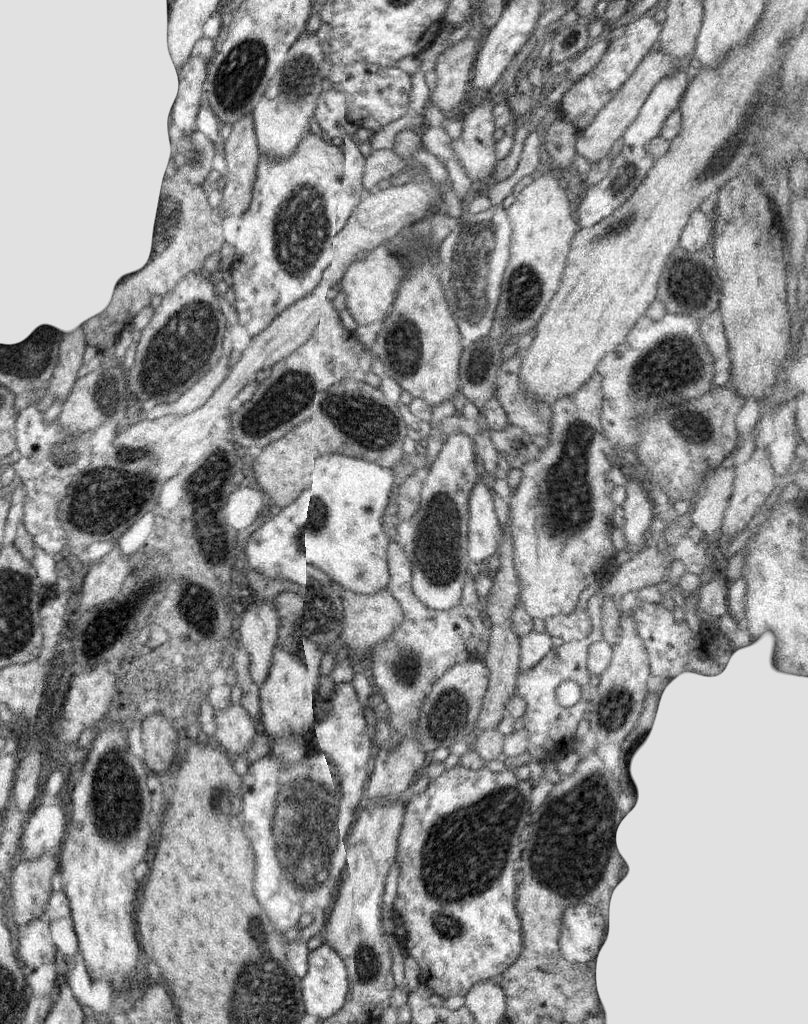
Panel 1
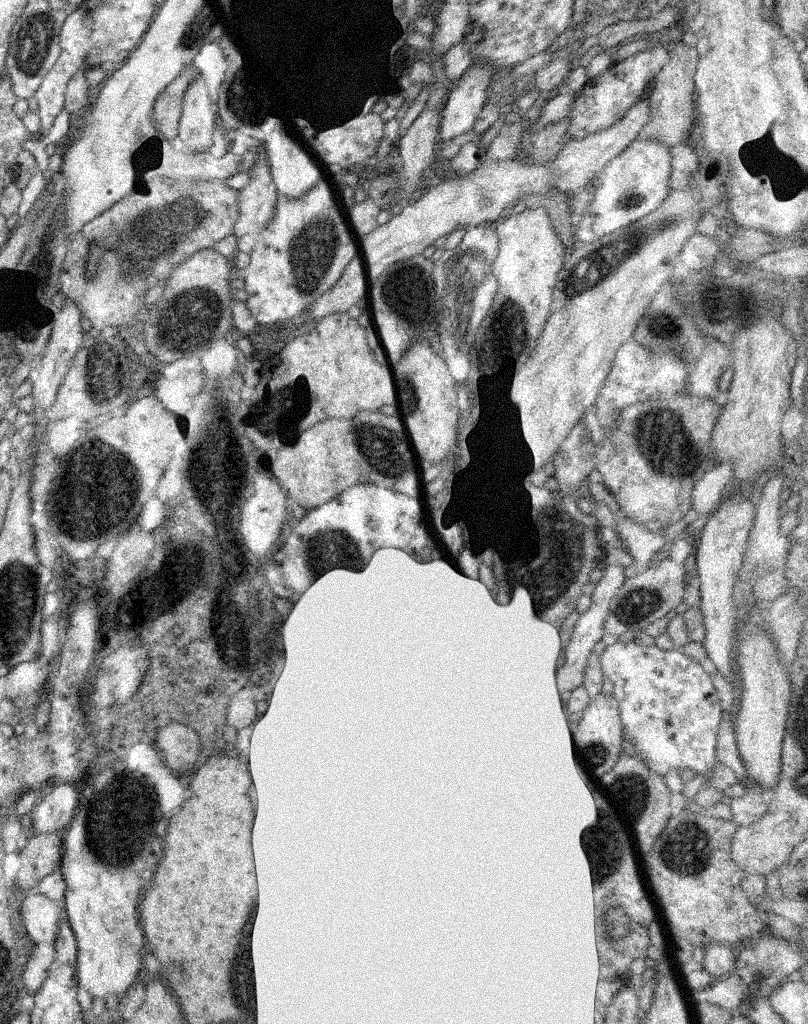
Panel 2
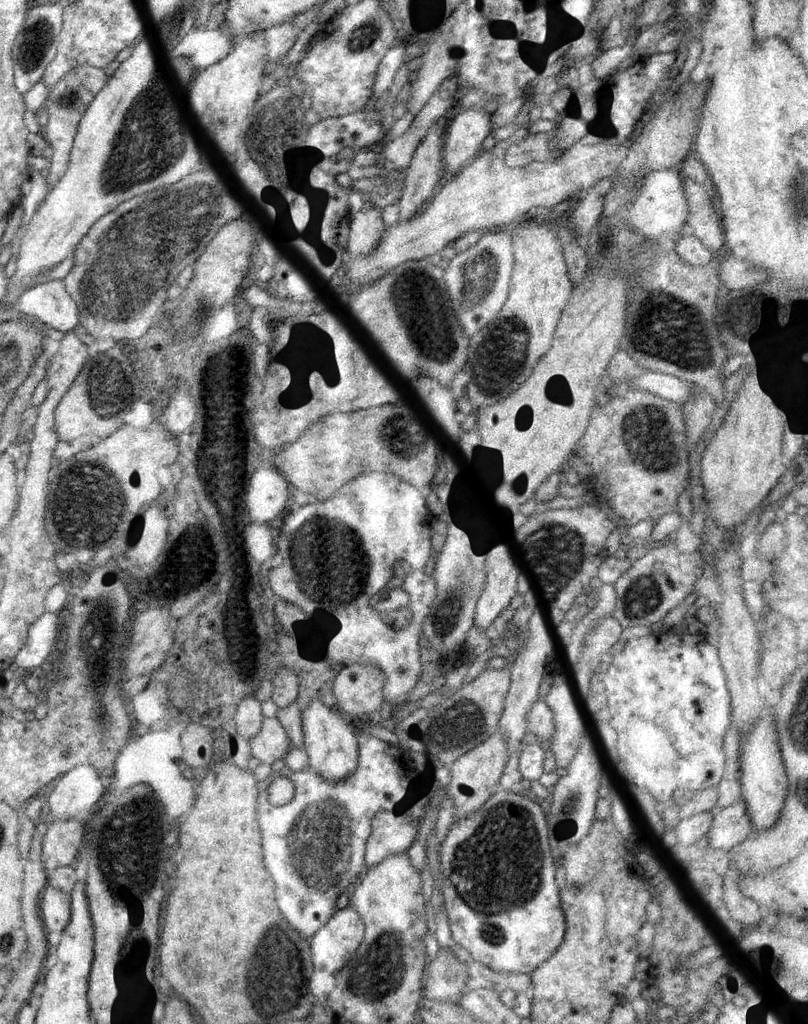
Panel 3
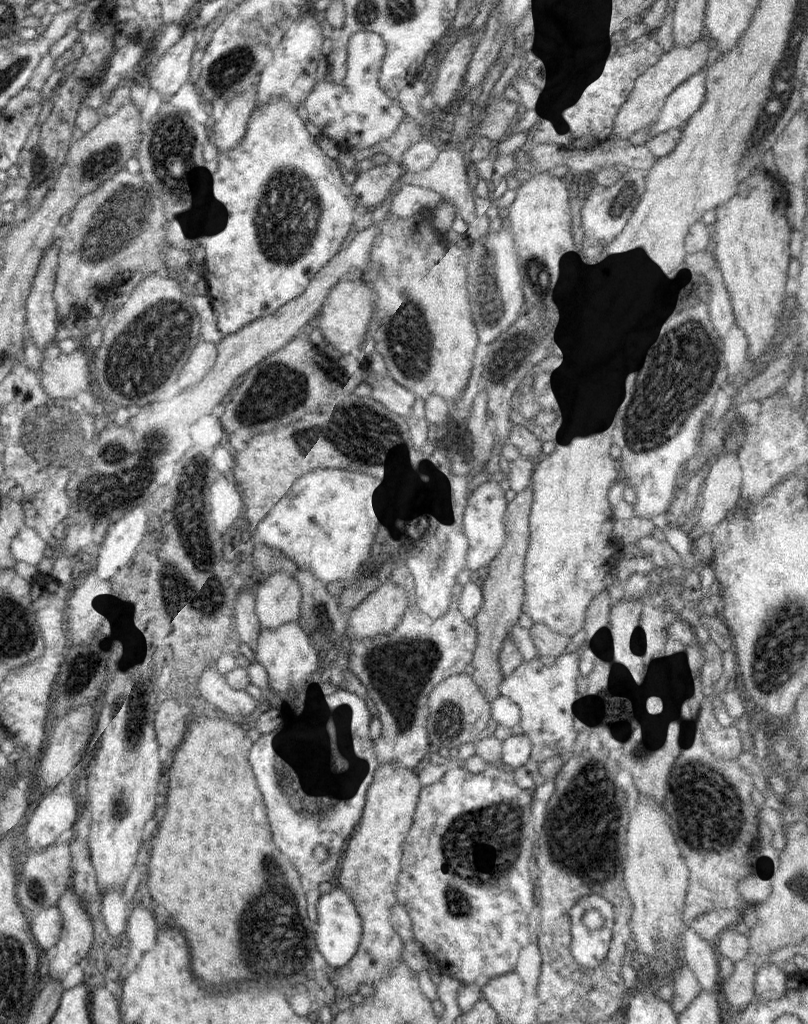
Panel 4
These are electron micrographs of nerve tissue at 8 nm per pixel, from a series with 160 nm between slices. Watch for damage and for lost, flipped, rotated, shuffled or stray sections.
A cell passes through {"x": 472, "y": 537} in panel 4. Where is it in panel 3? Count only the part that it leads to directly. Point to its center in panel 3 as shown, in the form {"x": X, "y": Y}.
{"x": 502, "y": 573}

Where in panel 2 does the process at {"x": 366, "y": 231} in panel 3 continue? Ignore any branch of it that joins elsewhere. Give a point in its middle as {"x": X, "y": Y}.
{"x": 362, "y": 217}

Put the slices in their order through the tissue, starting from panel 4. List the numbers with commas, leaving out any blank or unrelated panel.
4, 1, 2, 3

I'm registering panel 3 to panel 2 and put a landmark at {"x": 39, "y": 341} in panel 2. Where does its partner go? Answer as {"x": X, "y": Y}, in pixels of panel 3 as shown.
{"x": 40, "y": 349}

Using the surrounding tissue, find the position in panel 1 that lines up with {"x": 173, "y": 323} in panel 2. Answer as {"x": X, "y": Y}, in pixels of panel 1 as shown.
{"x": 175, "y": 347}

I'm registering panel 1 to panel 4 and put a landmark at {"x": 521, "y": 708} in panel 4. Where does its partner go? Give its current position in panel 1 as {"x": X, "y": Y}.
{"x": 526, "y": 697}

